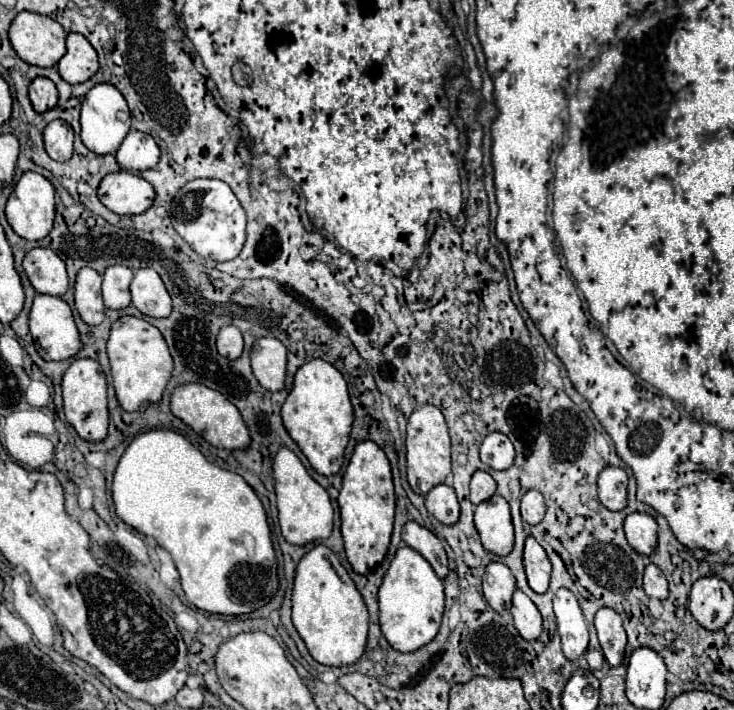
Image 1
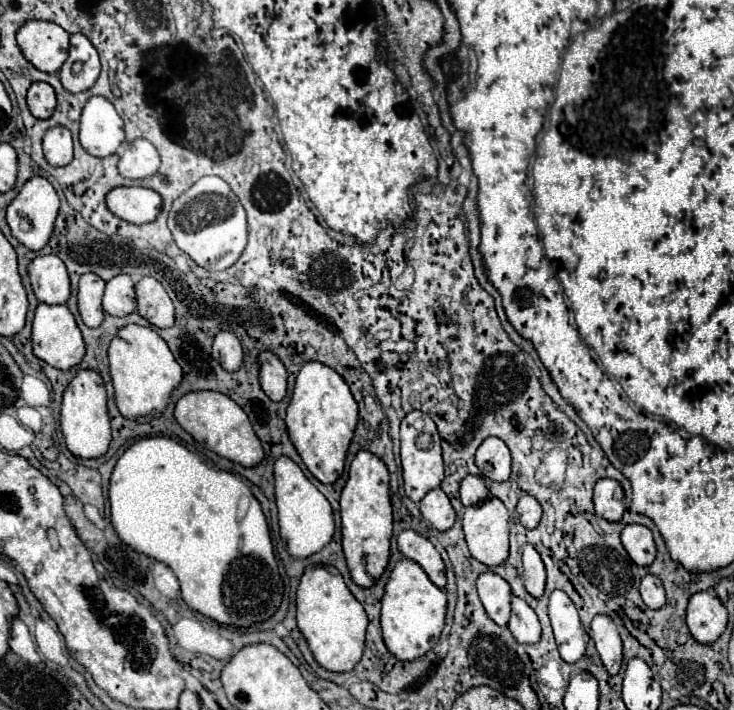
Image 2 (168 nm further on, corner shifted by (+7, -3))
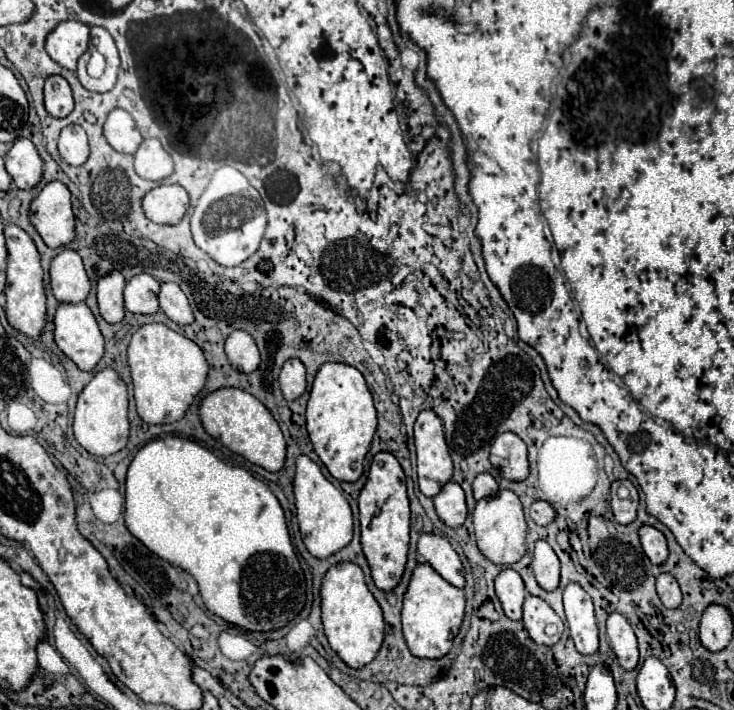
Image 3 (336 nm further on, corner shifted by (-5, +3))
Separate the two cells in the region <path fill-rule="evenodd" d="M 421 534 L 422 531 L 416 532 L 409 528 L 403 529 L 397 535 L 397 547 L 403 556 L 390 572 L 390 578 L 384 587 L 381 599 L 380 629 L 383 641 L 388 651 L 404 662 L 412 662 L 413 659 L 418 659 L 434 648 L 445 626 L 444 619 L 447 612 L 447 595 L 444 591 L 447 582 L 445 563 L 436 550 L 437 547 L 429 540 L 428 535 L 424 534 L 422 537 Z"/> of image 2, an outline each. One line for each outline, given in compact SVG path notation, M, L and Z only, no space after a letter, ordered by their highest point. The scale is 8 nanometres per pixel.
M411 528L403 529L397 535L397 547L404 557L416 561L426 571L426 575L434 585L444 590L447 582L445 563L428 535L424 534L422 537L421 534L422 531L416 532Z
M402 556L390 572L381 599L380 629L386 647L394 657L412 662L434 648L445 626L447 595L434 585L426 571Z

